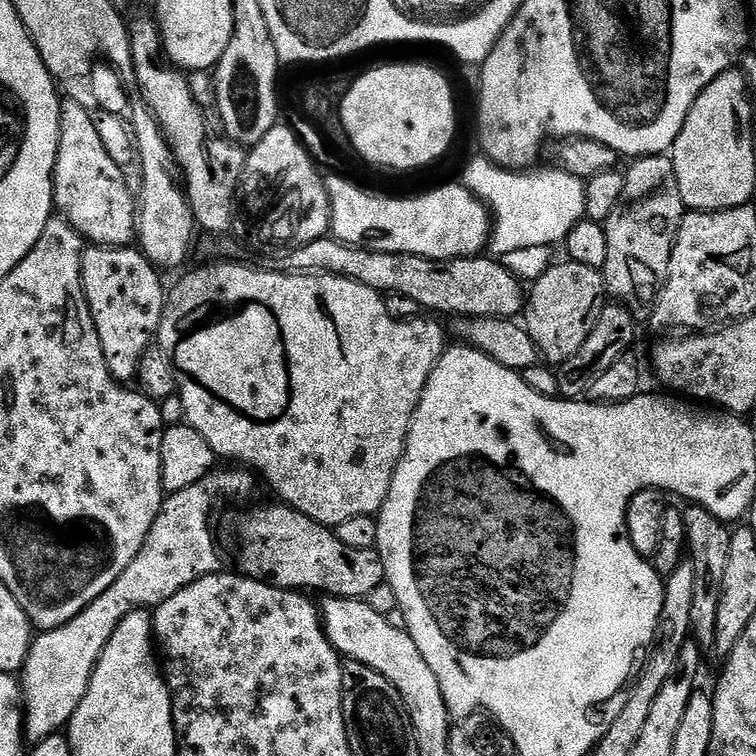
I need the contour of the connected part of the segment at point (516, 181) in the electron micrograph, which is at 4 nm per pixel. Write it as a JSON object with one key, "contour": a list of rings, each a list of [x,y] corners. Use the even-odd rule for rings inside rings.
{"contour":[[[487,158],[479,159],[469,162],[462,183],[490,213],[490,252],[492,248],[493,257],[505,258],[511,252],[524,252],[527,248],[559,245],[573,226],[585,219],[585,181],[559,170],[505,170],[497,168]]]}

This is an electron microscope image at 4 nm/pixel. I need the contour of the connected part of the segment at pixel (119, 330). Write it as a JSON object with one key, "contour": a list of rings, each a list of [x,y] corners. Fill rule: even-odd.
{"contour":[[[88,246],[85,247],[80,261],[86,302],[90,306],[98,338],[102,342],[106,366],[115,380],[119,380],[125,386],[131,385],[140,375],[140,360],[144,356],[144,351],[153,347],[160,331],[160,319],[166,303],[166,287],[164,288],[163,282],[160,281],[161,273],[155,264],[144,257],[143,252],[132,246],[118,248]]]}

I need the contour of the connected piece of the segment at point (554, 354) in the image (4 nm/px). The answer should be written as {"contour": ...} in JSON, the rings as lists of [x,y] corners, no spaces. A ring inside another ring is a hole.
{"contour":[[[571,262],[563,263],[546,269],[537,278],[532,293],[527,293],[522,309],[525,330],[536,343],[541,357],[545,361],[548,359],[547,363],[552,366],[559,366],[574,354],[578,354],[582,342],[586,342],[590,330],[600,318],[600,299],[605,299],[606,296],[601,269]]]}

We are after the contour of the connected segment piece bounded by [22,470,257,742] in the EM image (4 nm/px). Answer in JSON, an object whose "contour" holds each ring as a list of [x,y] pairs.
{"contour":[[[236,470],[240,472],[219,472],[211,474],[199,480],[194,486],[186,486],[186,490],[178,490],[171,493],[160,507],[158,518],[142,546],[142,550],[118,574],[114,586],[110,586],[90,606],[86,606],[70,622],[66,622],[57,628],[49,628],[41,631],[33,639],[32,648],[28,651],[28,657],[22,669],[22,691],[24,693],[24,731],[29,741],[45,740],[47,736],[55,736],[72,720],[74,710],[82,702],[86,690],[90,686],[92,671],[96,668],[98,658],[118,622],[126,618],[126,614],[141,610],[155,610],[160,607],[166,598],[178,594],[186,586],[190,586],[195,580],[204,576],[210,576],[221,571],[220,556],[216,553],[216,540],[212,537],[212,528],[208,523],[212,520],[212,507],[219,496],[248,496],[256,488],[257,477],[248,470]]]}

